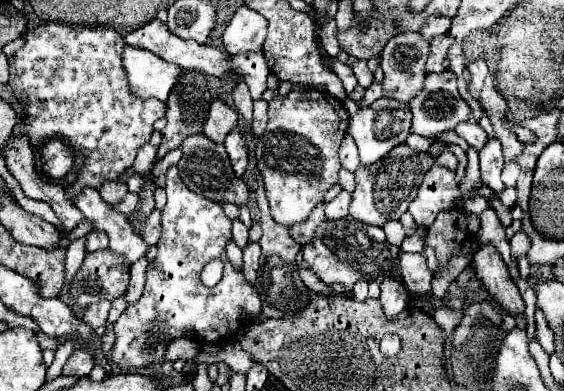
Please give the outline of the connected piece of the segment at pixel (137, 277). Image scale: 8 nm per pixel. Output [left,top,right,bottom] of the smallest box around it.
[126,256,148,302]

